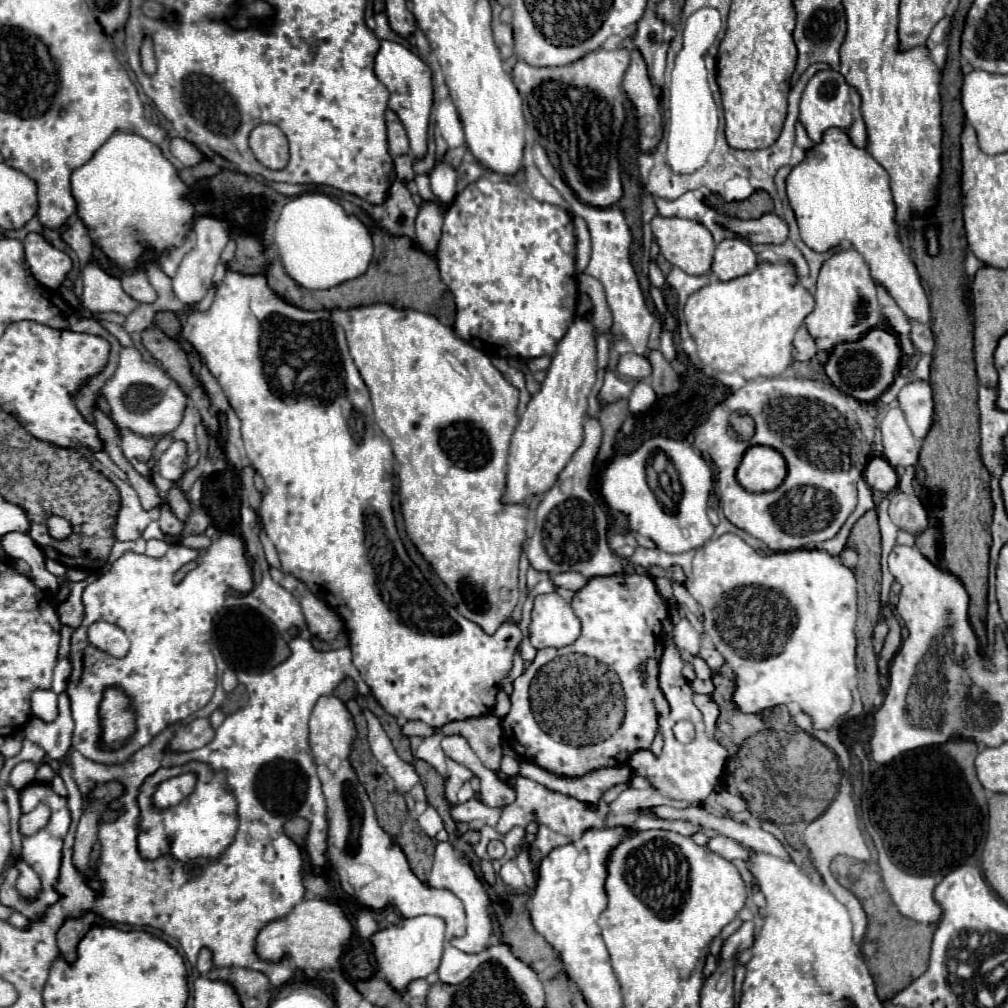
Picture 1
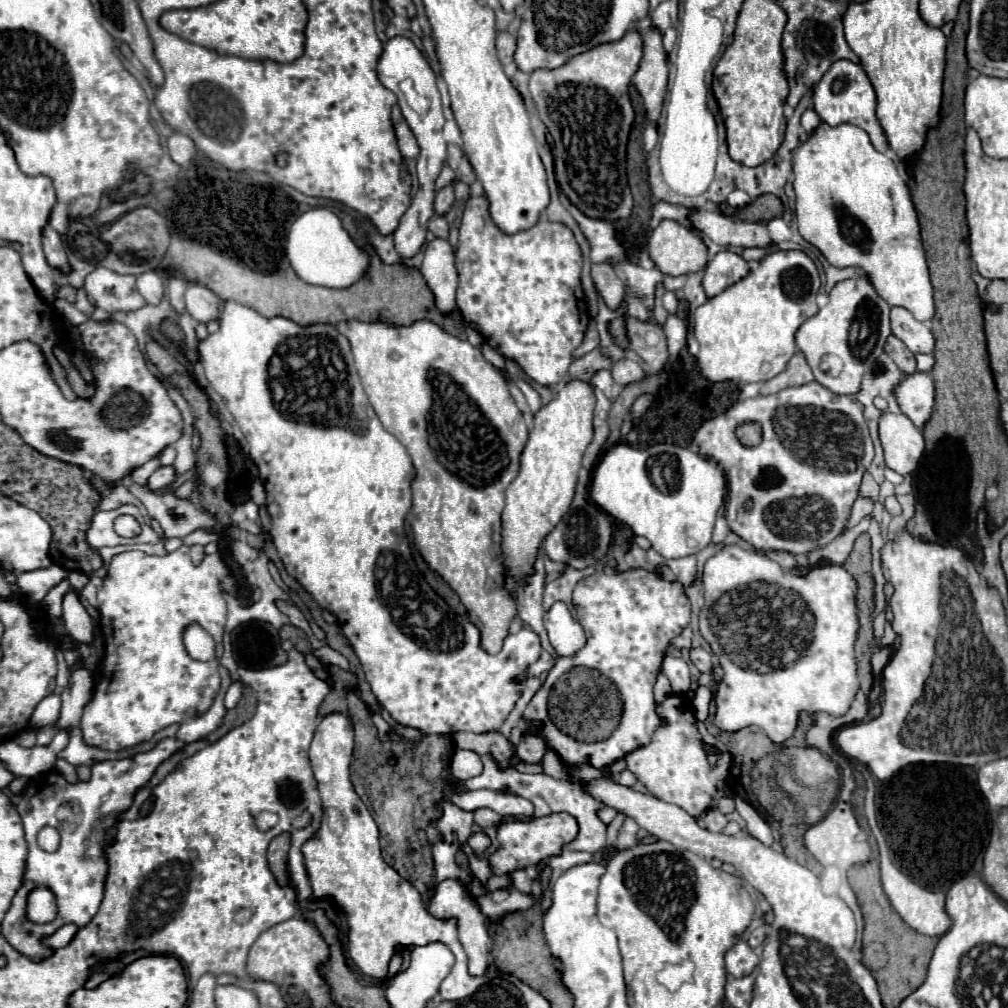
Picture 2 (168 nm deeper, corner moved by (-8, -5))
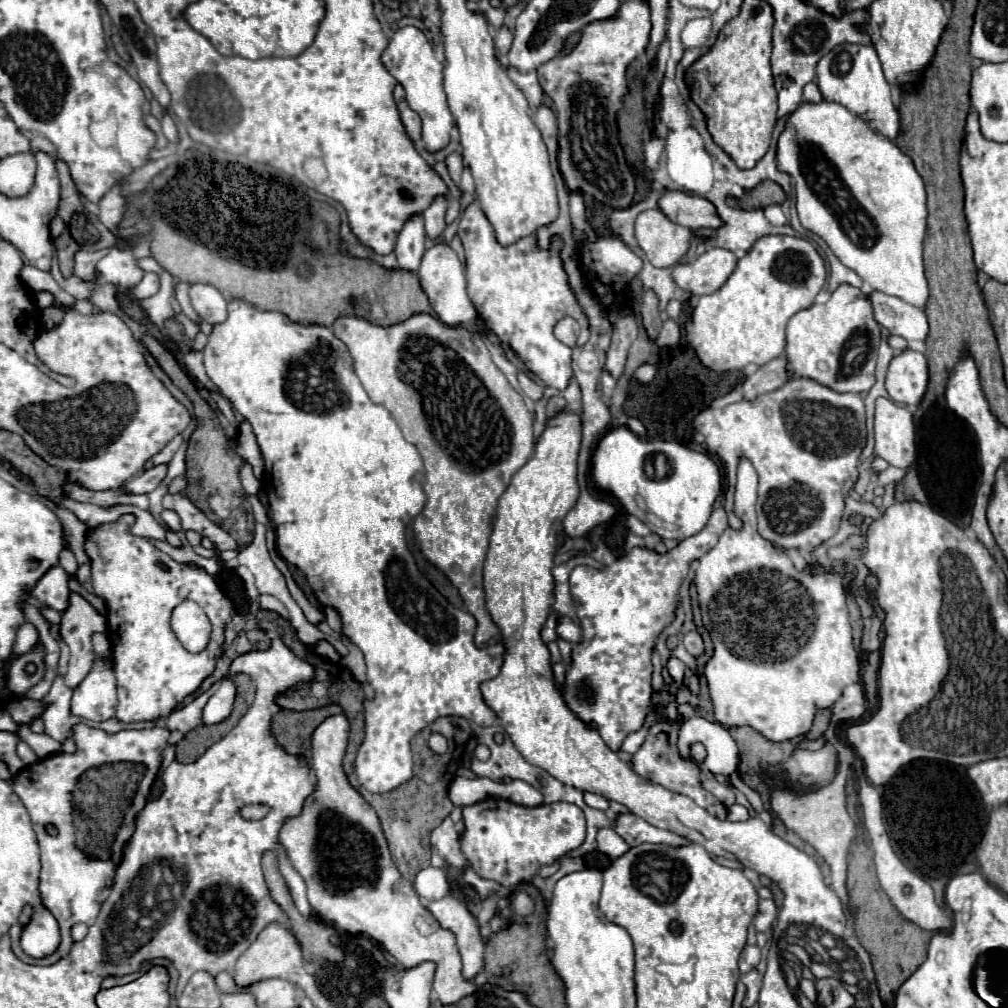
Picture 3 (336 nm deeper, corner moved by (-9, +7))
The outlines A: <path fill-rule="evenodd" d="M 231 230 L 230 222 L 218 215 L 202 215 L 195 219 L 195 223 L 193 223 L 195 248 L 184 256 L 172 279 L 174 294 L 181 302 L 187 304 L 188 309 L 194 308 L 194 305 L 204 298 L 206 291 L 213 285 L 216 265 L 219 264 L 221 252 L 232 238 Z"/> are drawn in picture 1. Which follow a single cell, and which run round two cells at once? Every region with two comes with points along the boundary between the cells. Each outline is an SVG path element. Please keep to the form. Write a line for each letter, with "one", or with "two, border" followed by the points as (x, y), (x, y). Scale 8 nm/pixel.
A: one

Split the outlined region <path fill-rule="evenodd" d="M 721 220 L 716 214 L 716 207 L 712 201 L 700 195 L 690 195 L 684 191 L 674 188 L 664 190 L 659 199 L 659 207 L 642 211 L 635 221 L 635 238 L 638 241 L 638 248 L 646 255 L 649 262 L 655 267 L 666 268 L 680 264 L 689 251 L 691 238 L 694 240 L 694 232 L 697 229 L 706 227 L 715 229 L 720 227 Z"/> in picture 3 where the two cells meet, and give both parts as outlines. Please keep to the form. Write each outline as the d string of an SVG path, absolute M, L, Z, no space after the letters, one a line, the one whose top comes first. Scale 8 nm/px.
M677 188L662 192L658 208L673 223L689 227L694 232L704 227L715 229L721 225L719 214L716 214L716 207L712 201L704 196L687 194Z
M659 208L642 211L634 227L638 248L659 268L680 264L694 240L692 229L673 223Z

